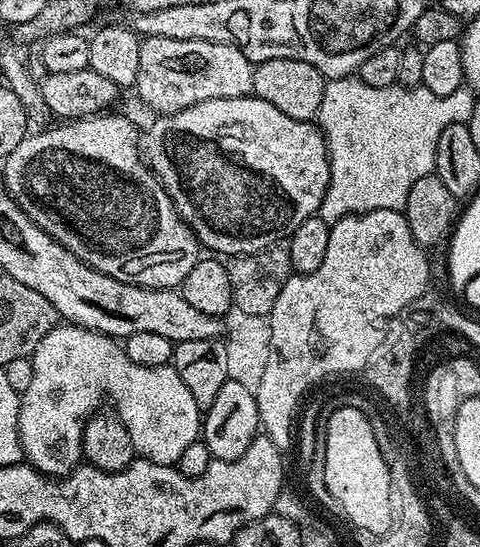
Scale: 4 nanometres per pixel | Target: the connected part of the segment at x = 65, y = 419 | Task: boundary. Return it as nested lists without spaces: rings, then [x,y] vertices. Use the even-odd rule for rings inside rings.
[[[59,323],[55,325],[52,331],[48,331],[48,335],[44,335],[44,339],[40,339],[40,347],[36,347],[32,358],[34,363],[34,374],[32,375],[32,383],[28,387],[28,391],[24,391],[20,395],[20,415],[18,416],[18,434],[22,443],[22,456],[29,464],[33,465],[40,473],[46,474],[48,477],[64,478],[76,468],[83,460],[82,455],[82,432],[87,421],[103,408],[102,405],[106,400],[114,401],[113,412],[116,414],[122,426],[128,431],[128,435],[132,439],[132,447],[135,454],[143,461],[151,461],[157,465],[173,465],[177,466],[180,454],[187,449],[193,441],[199,440],[202,422],[204,420],[203,410],[198,408],[196,399],[192,399],[192,391],[188,391],[188,387],[184,387],[184,379],[180,379],[180,375],[175,371],[173,364],[161,365],[160,367],[140,367],[140,363],[132,363],[132,359],[128,359],[125,348],[115,338],[106,337],[102,333],[97,333],[91,329],[81,329],[78,325],[69,323]]]

